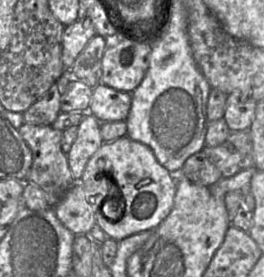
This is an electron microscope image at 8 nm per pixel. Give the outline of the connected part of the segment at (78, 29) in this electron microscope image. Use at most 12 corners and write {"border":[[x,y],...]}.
{"border":[[90,19],[76,20],[62,34],[67,71],[95,35]]}

